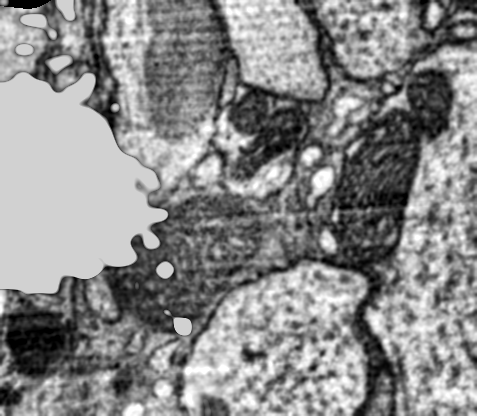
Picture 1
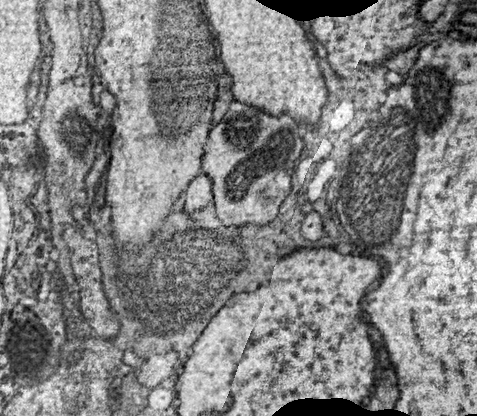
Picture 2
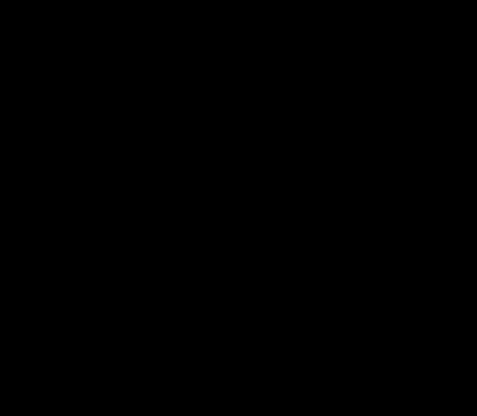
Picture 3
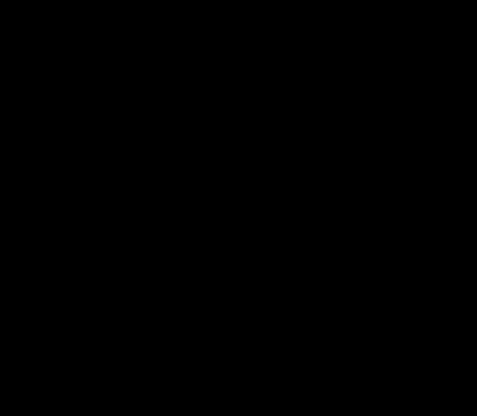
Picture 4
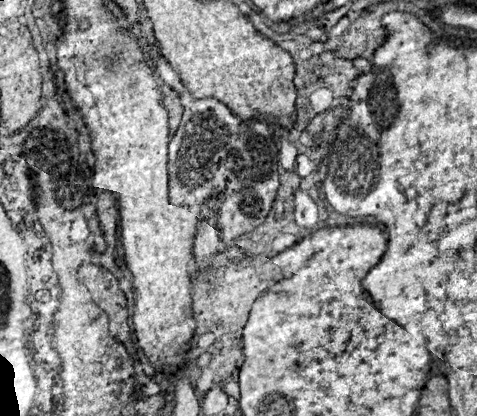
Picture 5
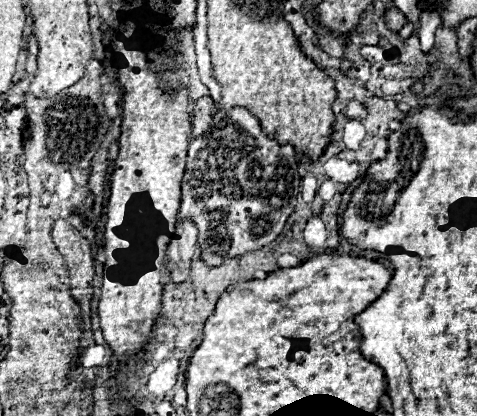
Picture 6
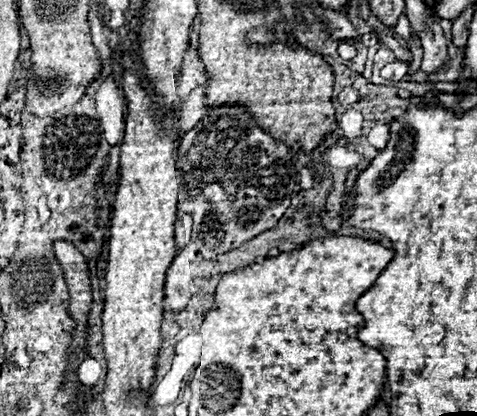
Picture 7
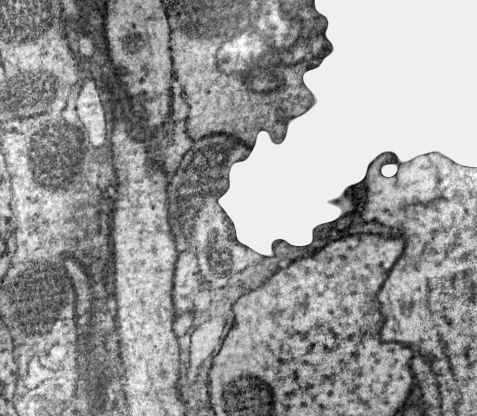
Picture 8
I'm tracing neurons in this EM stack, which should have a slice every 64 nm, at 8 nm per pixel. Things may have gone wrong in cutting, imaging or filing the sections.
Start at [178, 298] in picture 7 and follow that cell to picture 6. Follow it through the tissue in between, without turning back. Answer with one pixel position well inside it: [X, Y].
[180, 251]

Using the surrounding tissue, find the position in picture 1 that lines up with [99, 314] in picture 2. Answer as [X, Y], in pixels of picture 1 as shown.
[103, 302]

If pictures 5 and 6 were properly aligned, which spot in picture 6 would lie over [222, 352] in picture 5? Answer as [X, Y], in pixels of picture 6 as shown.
[178, 336]

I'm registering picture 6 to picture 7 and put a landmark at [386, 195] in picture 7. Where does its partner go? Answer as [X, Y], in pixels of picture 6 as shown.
[388, 211]

